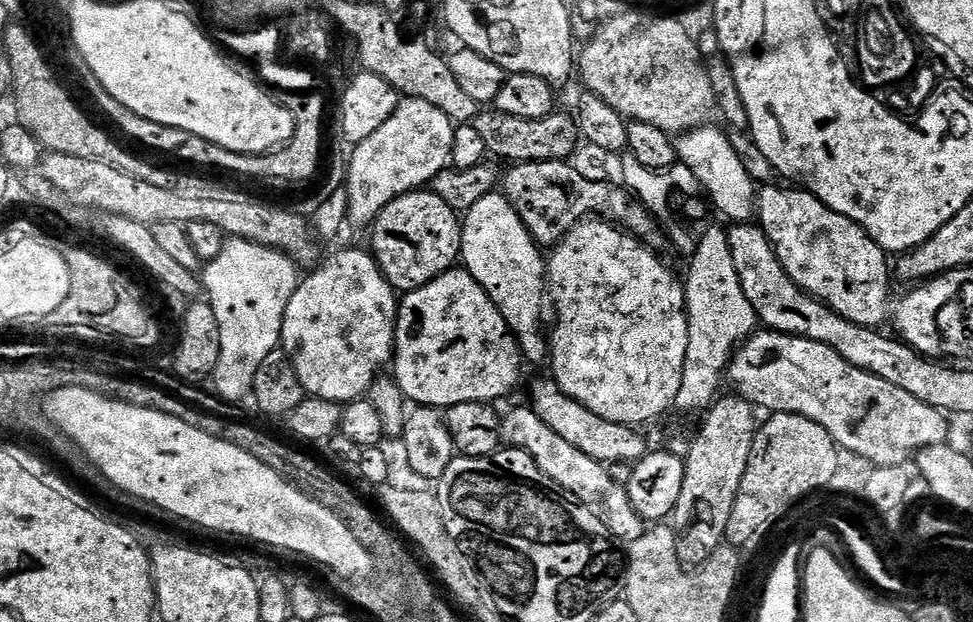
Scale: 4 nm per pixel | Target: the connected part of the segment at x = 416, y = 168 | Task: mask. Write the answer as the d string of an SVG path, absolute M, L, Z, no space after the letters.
M411 98L401 99L394 114L370 138L351 149L346 181L347 223L351 227L353 224L356 228L371 229L376 216L391 200L431 185L432 179L449 167L456 129L457 125L438 106Z

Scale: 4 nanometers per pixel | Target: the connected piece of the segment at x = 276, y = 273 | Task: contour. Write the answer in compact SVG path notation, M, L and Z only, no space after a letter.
M229 239L218 258L207 261L202 268L202 288L206 299L214 310L214 318L218 318L218 334L222 334L222 354L218 358L218 366L214 373L216 388L224 400L240 400L251 393L254 374L258 374L258 366L262 366L267 356L281 347L280 335L282 322L286 314L286 306L290 306L290 298L294 298L296 285L302 276L298 265L291 256L285 256L277 248L264 248L249 240Z

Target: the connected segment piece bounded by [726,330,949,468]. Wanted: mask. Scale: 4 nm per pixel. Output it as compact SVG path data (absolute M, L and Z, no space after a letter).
M757 330L740 345L726 376L736 387L733 389L757 409L810 418L845 453L853 452L877 468L903 468L923 448L949 439L945 413L918 402L914 394L906 394L886 378L850 366L838 350L822 342L810 342L810 338Z

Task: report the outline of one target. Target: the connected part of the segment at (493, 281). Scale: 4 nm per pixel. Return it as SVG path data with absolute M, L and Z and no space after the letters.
M499 191L486 194L479 202L474 202L470 211L463 213L460 229L460 260L468 273L490 294L494 306L506 318L510 330L520 343L523 359L532 364L545 363L550 352L550 340L546 328L540 325L540 315L546 312L546 256L539 244L526 230L522 218L518 218L516 208Z

